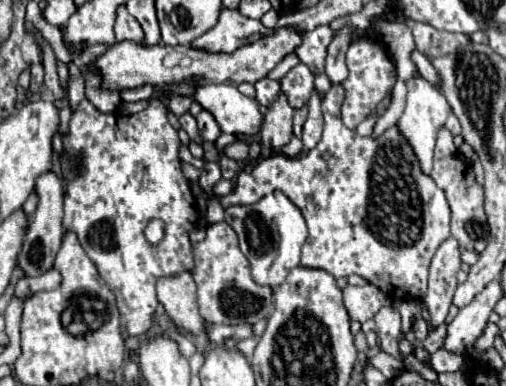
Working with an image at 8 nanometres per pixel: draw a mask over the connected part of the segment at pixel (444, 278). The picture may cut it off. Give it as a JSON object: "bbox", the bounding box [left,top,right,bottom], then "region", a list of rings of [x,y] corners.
{"bbox":[425,237,461,327],"region":[[[449,237],[445,239],[439,249],[435,251],[435,257],[429,267],[429,293],[425,295],[425,303],[429,307],[431,325],[437,327],[445,321],[447,311],[453,301],[453,293],[457,289],[457,271],[461,269],[461,249],[459,243]]]}

